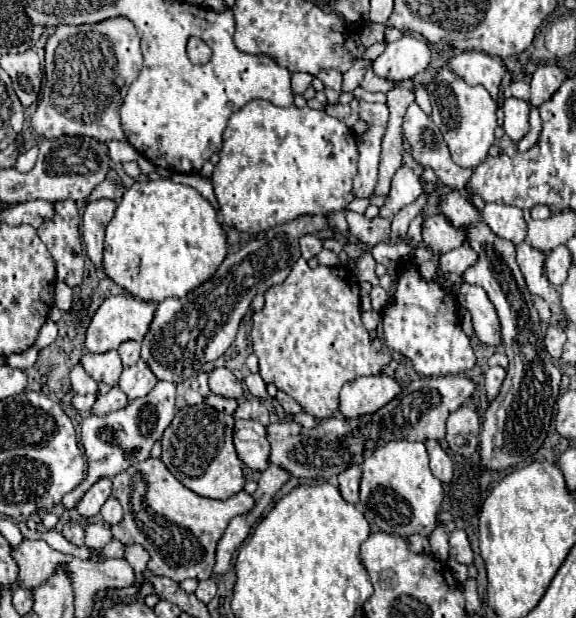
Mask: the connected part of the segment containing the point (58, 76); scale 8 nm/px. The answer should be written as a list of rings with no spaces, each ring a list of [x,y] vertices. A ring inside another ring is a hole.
[[[125,17],[107,19],[95,25],[59,25],[45,43],[45,87],[43,99],[31,117],[33,131],[43,139],[59,139],[61,135],[93,137],[105,143],[113,139],[125,139],[119,123],[119,107],[141,67],[143,55],[139,47],[139,35]]]

